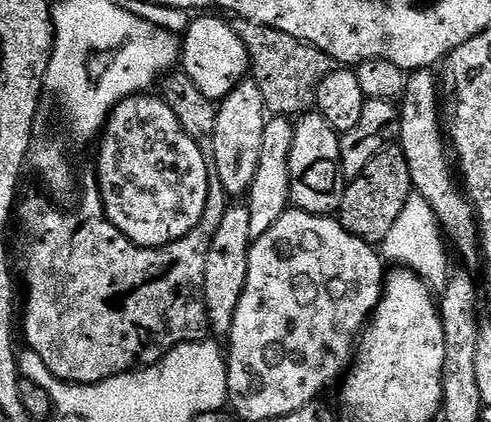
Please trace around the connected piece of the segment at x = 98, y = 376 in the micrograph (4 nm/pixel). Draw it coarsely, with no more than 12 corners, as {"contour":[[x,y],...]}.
{"contour":[[97,174],[26,220],[20,335],[63,383],[102,383],[208,335],[200,225],[138,247]]}

